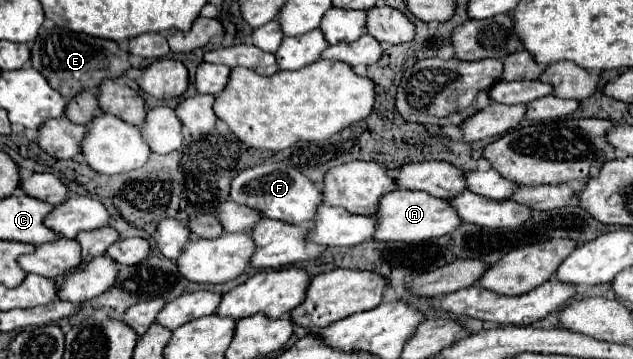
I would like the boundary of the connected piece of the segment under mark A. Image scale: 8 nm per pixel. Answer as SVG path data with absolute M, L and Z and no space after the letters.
M402 187L380 199L376 217L380 219L380 225L374 235L376 241L408 241L408 243L424 241L424 239L432 239L432 237L450 235L464 223L448 199L434 197L426 191L410 191L410 189L402 189Z

